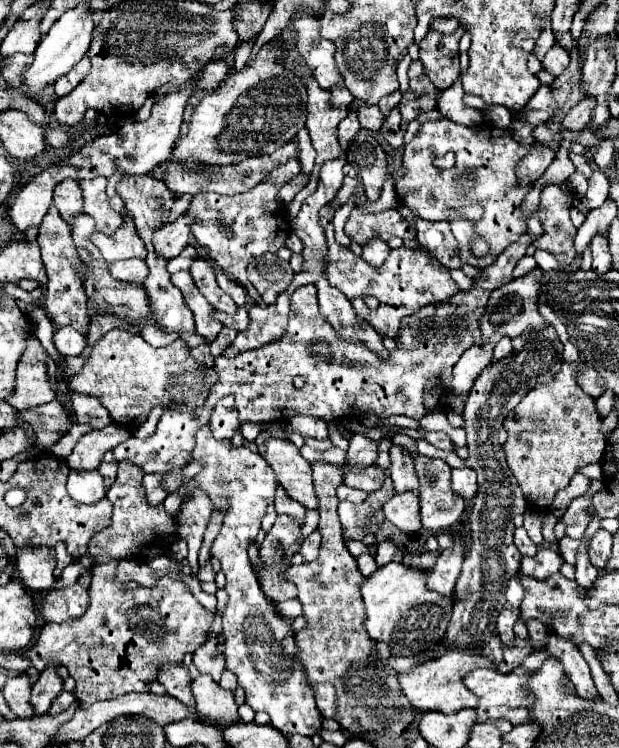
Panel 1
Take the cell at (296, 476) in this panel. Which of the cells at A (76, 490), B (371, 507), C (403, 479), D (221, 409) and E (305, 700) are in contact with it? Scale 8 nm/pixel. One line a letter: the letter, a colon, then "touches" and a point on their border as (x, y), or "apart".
A: apart
B: apart
C: apart
D: apart
E: touches (270, 467)

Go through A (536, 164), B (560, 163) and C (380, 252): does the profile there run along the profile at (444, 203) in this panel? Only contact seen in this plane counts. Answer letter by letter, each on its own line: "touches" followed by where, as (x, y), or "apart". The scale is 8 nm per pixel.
A: touches (519, 164)
B: touches (527, 196)
C: apart

